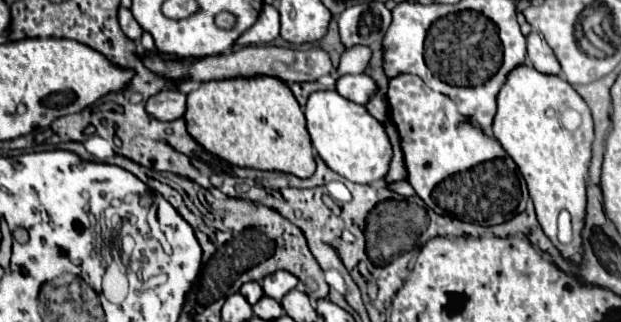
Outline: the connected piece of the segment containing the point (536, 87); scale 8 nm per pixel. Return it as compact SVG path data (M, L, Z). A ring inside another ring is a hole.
M521 63L509 71L507 81L497 95L497 113L491 129L495 139L511 155L525 177L529 195L535 203L537 221L541 223L545 235L555 243L563 257L579 263L583 251L581 227L585 219L585 183L593 145L593 119L589 105L565 79L539 73L533 65ZM565 111L579 113L579 129L569 131L563 127L561 117ZM561 209L567 209L573 219L573 241L569 245L563 245L557 239L557 215Z

